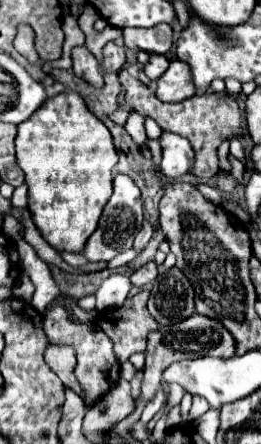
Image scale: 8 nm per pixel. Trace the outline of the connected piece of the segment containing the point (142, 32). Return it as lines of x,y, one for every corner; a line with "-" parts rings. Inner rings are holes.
158,24
154,28
126,28
124,42
130,50
144,50
148,54
166,54
172,44
172,28
168,24

